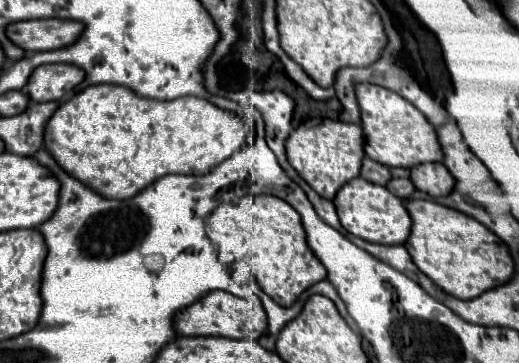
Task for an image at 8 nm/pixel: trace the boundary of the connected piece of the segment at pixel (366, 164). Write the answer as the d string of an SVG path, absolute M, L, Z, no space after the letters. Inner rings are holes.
M364 158L362 160L362 168L360 168L360 176L364 180L370 180L374 184L386 184L390 180L390 172L386 166L370 160L370 158Z

